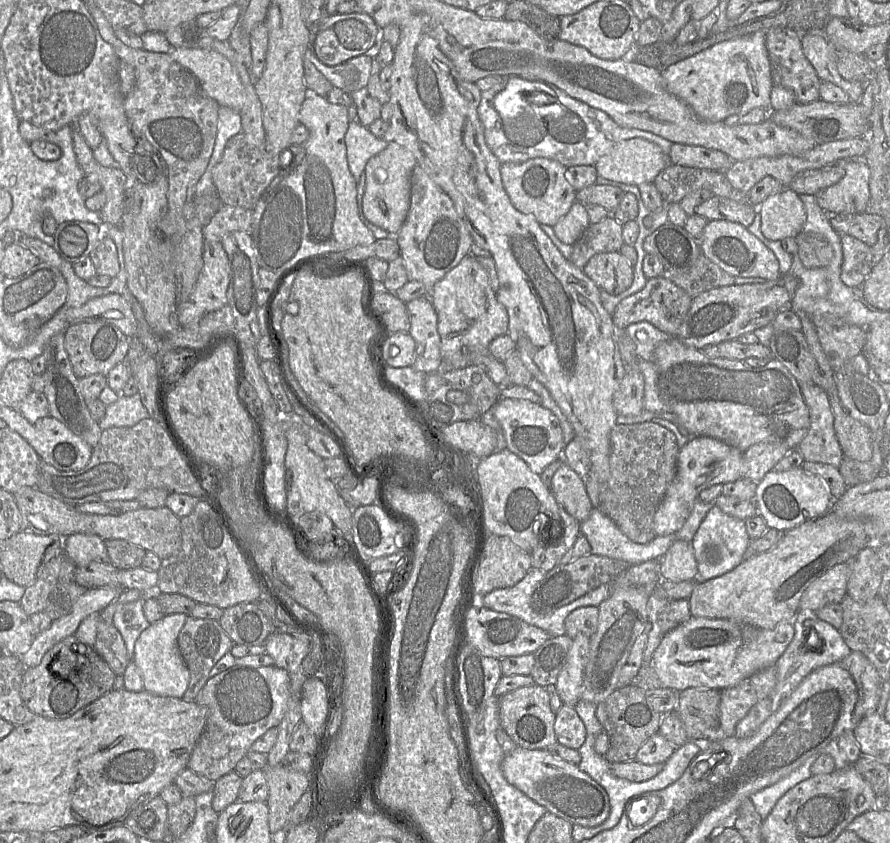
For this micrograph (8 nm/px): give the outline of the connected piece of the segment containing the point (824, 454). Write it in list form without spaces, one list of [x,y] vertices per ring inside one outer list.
[[[799,384],[810,413],[810,427],[797,450],[805,461],[839,467],[845,458],[834,430],[827,393],[818,385]]]

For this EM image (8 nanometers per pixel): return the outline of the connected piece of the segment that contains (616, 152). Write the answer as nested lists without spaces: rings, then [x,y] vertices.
[[[632,138],[616,144],[602,156],[595,168],[598,177],[627,185],[653,183],[655,177],[669,163],[661,148],[643,138]]]

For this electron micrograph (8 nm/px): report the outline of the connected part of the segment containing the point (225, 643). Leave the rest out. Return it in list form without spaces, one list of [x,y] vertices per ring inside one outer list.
[[[187,616],[187,620],[178,635],[178,649],[190,674],[187,690],[182,697],[184,701],[195,701],[197,694],[210,678],[209,673],[212,667],[227,652],[230,652],[234,644],[219,621]]]

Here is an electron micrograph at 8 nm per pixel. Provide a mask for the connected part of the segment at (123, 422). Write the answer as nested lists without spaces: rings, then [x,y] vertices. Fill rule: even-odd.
[[[139,393],[133,396],[122,395],[116,402],[106,406],[105,416],[99,426],[102,431],[111,427],[131,427],[146,418],[149,418],[149,414]]]

